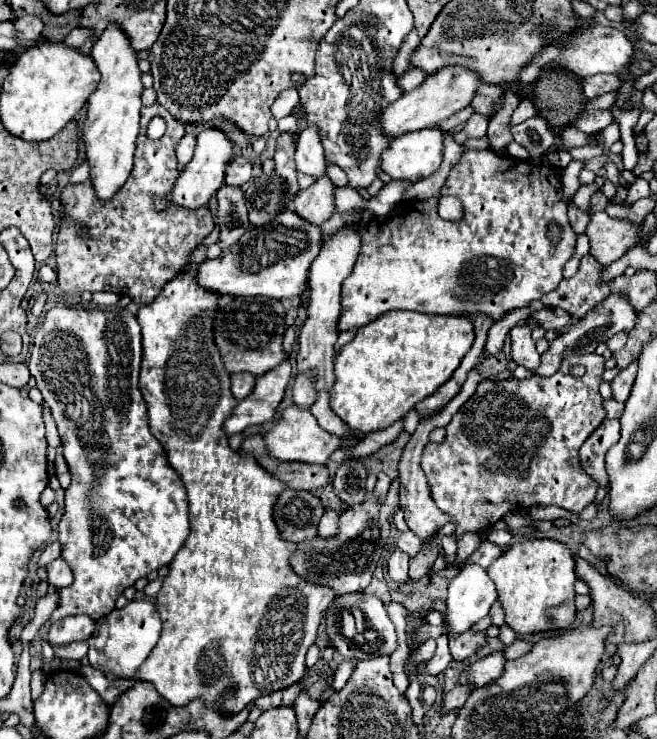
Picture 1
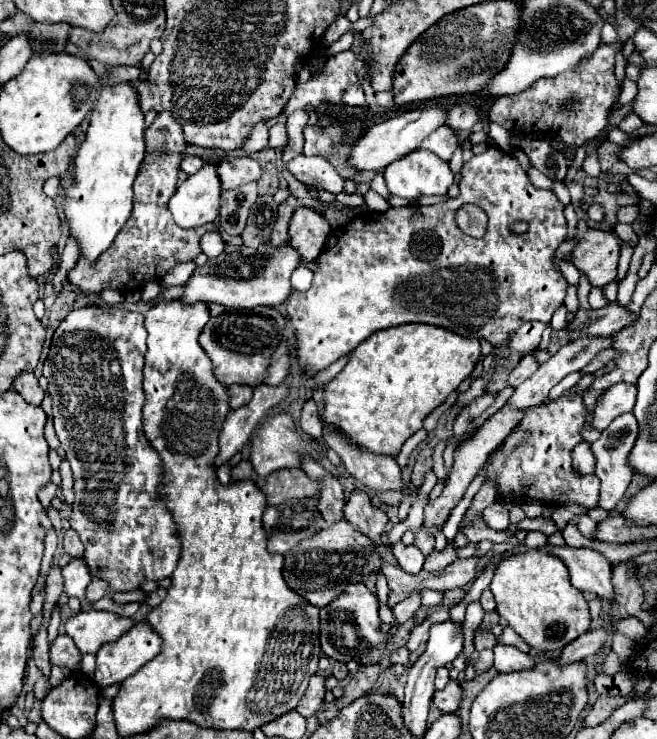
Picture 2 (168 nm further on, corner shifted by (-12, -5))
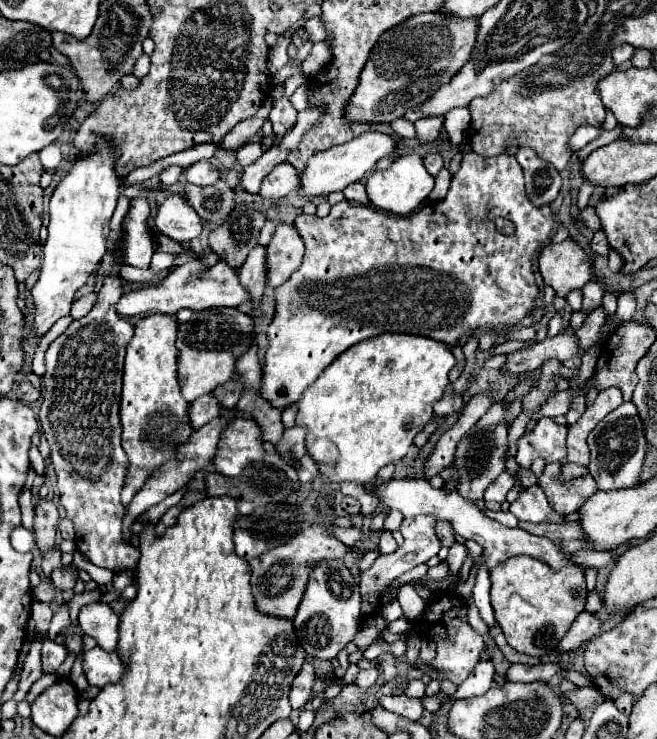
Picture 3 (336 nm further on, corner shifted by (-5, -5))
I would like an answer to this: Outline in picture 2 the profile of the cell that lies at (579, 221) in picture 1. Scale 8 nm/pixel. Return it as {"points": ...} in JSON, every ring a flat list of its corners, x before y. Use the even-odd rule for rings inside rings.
{"points":[[582,275,577,291,578,311,576,311,574,319,566,327,570,341,580,339,582,335,592,335,592,337,612,335,614,331,620,331,628,323,636,321,636,315,630,315,626,311,626,307,620,307,618,303,610,303,610,305,606,305,602,309,592,309,588,305,588,294,591,289,590,281]]}

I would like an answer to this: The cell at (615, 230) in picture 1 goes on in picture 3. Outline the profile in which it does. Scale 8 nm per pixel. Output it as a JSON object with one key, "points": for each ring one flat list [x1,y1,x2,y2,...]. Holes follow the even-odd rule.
{"points":[[565,239,563,243,551,243,541,249,539,271,543,281,549,283,557,297,565,297,573,289,581,289,591,281,593,259,575,241]]}

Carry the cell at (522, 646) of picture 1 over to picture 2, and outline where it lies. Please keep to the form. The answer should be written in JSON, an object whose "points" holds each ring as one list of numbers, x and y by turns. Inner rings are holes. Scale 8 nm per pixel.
{"points":[[496,645,494,647,494,669,498,673,510,673,510,671,520,671,520,669,532,669,536,661,522,653,520,649,512,645]]}

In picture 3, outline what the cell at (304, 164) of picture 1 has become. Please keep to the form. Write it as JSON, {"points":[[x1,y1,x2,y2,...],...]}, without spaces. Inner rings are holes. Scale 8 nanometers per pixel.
{"points":[[279,163,261,183,261,195,267,199,279,199,297,193,301,187,301,169,291,163]]}

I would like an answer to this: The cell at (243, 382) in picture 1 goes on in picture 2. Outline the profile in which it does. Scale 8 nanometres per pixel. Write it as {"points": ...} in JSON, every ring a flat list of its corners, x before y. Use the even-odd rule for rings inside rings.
{"points":[[232,385,230,389,230,409,238,409,252,399,252,387,248,385]]}

